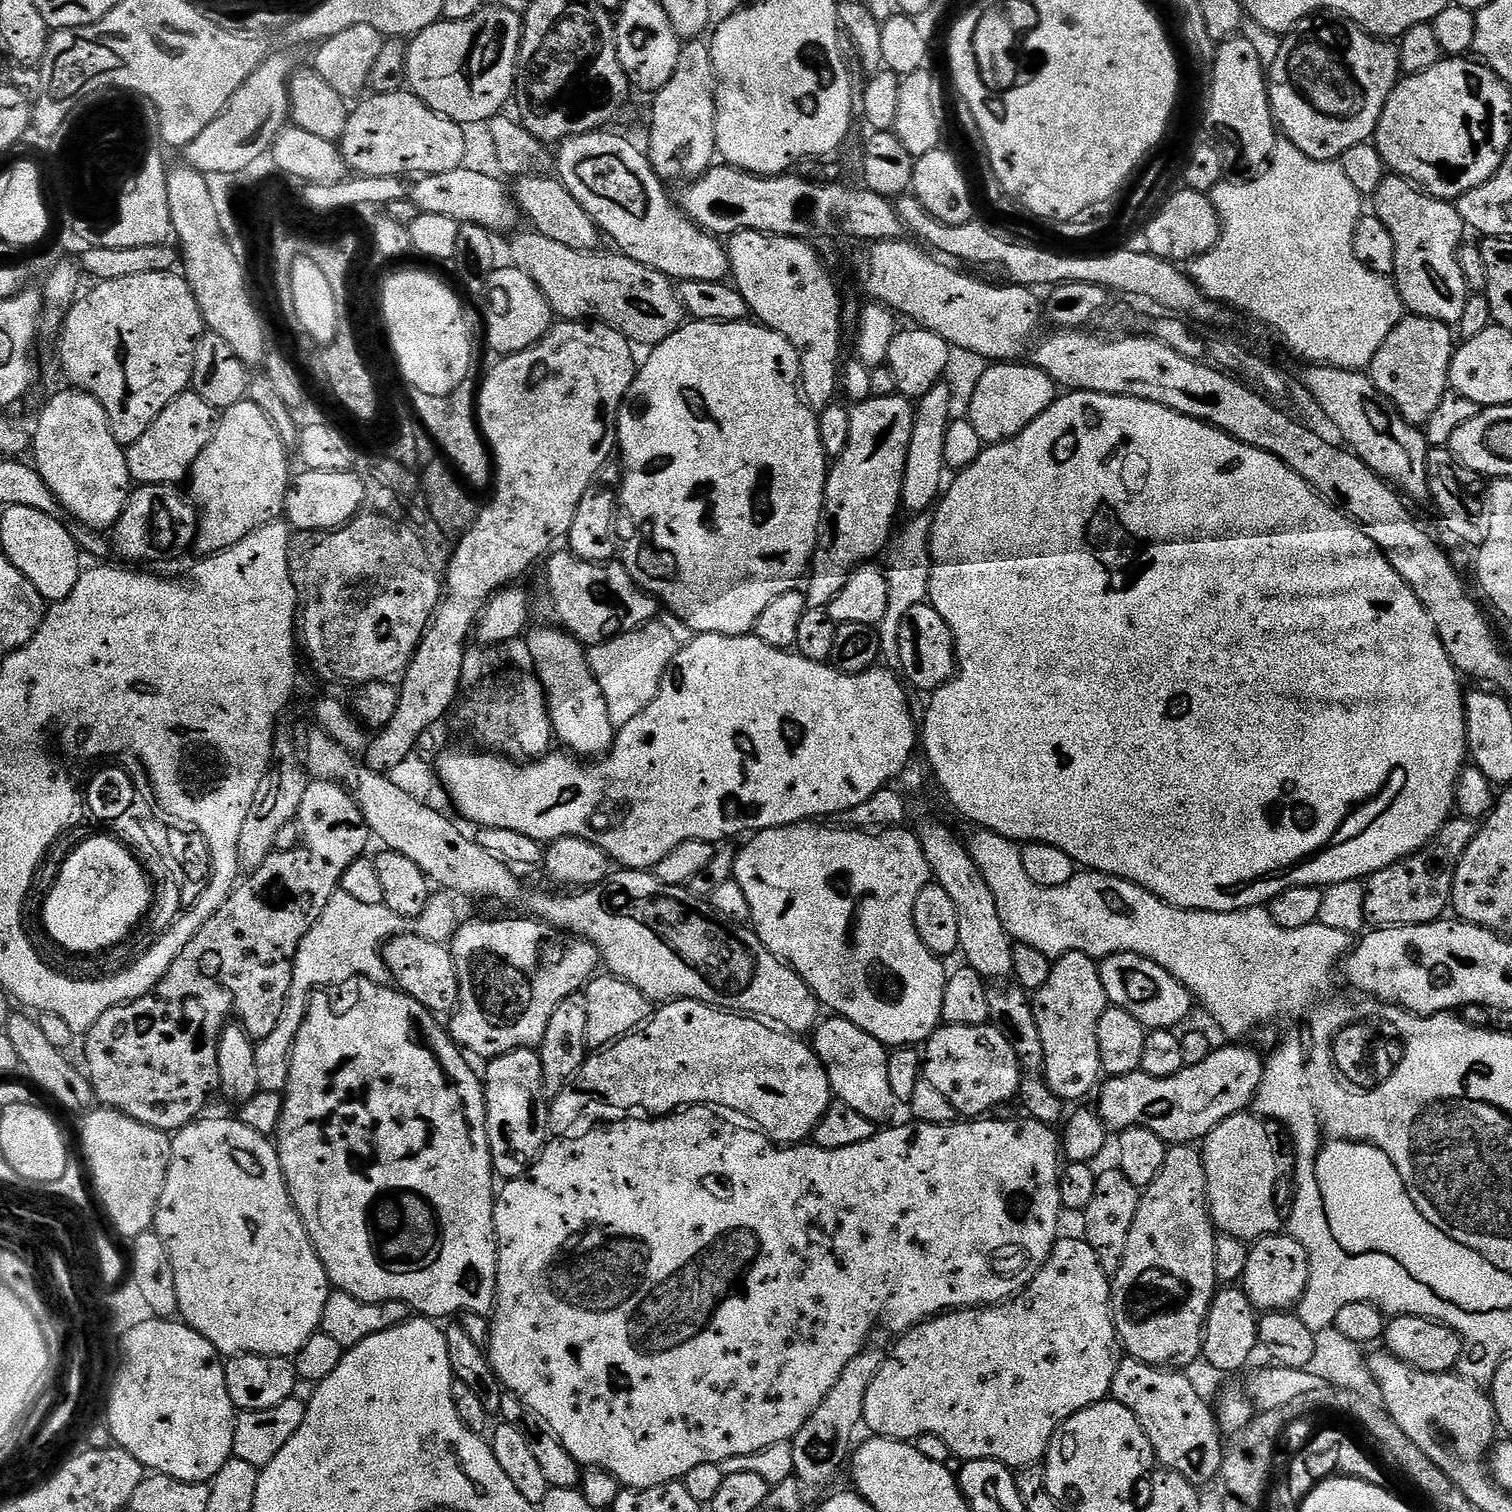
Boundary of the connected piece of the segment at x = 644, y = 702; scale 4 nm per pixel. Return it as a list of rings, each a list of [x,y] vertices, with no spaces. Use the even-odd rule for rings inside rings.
[[[661,622],[643,624],[633,632],[607,640],[604,644],[593,644],[587,649],[588,664],[592,673],[598,678],[598,686],[602,686],[602,694],[606,694],[606,706],[610,709],[610,722],[617,729],[626,726],[654,702],[660,692],[660,683],[664,680],[670,662],[676,656],[678,643],[676,636]]]

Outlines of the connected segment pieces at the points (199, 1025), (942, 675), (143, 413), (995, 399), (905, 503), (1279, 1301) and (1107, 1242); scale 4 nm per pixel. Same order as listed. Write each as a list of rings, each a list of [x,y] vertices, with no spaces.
[[[313,779],[308,785],[306,794],[303,795],[303,801],[300,803],[298,813],[298,832],[302,840],[302,846],[292,852],[273,852],[270,858],[261,868],[255,869],[248,881],[241,883],[228,897],[224,908],[190,943],[186,950],[172,964],[172,968],[164,976],[164,979],[156,985],[154,991],[149,996],[144,996],[141,1000],[136,1000],[123,1007],[112,1008],[104,1016],[101,1016],[98,1023],[86,1034],[88,1040],[84,1044],[84,1060],[88,1063],[86,1075],[92,1083],[92,1095],[97,1101],[100,1100],[105,1109],[113,1112],[120,1112],[123,1116],[129,1116],[134,1122],[145,1124],[146,1126],[158,1130],[175,1134],[187,1124],[193,1123],[201,1115],[201,1112],[207,1107],[213,1099],[212,1091],[217,1091],[220,1079],[218,1078],[218,1046],[220,1045],[220,1036],[223,1035],[228,1020],[232,1015],[236,1015],[239,1023],[245,1032],[253,1038],[263,1038],[271,1036],[274,1029],[280,1025],[280,1019],[284,1017],[286,1001],[289,999],[292,991],[292,963],[296,960],[296,955],[300,949],[300,943],[310,934],[310,930],[322,918],[326,906],[330,906],[332,895],[340,888],[340,880],[344,876],[346,869],[365,855],[364,852],[371,844],[374,844],[374,837],[358,802],[352,799],[352,793],[342,784],[335,784],[329,780]]]
[[[931,602],[914,606],[906,614],[906,618],[902,619],[900,642],[900,672],[903,679],[913,689],[915,689],[914,687],[921,688],[925,694],[931,694],[956,675],[958,671],[956,666],[956,640],[952,636],[946,618],[942,618],[942,614],[938,614],[938,610]]]
[[[175,271],[134,274],[134,278],[102,280],[95,286],[97,288],[90,289],[88,293],[85,291],[76,300],[72,309],[69,310],[68,316],[64,319],[62,331],[58,336],[60,337],[60,364],[64,367],[69,382],[72,383],[69,385],[75,386],[79,391],[88,392],[102,405],[108,415],[108,425],[112,428],[114,438],[120,445],[127,446],[138,442],[138,438],[142,438],[142,434],[146,434],[146,430],[150,430],[150,422],[154,422],[154,418],[158,418],[158,414],[162,414],[162,410],[166,410],[166,406],[170,406],[170,402],[174,402],[174,398],[178,398],[183,392],[189,391],[192,371],[194,370],[194,358],[196,357],[196,342],[204,335],[206,325],[204,316],[200,312],[198,302],[194,298],[187,280]]]
[[[1024,362],[989,363],[974,389],[966,419],[986,446],[1013,440],[1058,399],[1058,385],[1050,378],[1050,374],[1031,362],[1020,363]]]
[[[941,382],[933,386],[928,393],[919,397],[915,405],[916,417],[914,430],[910,434],[910,450],[906,454],[904,481],[900,503],[903,511],[908,514],[922,514],[937,501],[945,487],[944,447],[946,446],[946,430],[953,419],[951,414],[952,389],[947,383]]]
[[[1277,1234],[1274,1236],[1263,1236],[1261,1240],[1255,1241],[1249,1247],[1246,1258],[1246,1270],[1242,1281],[1242,1290],[1250,1298],[1252,1305],[1256,1307],[1257,1313],[1267,1314],[1269,1312],[1287,1312],[1295,1309],[1308,1285],[1308,1255],[1306,1250],[1290,1234]]]
[[[1105,1167],[1097,1175],[1094,1198],[1082,1213],[1084,1219],[1082,1236],[1087,1240],[1090,1250],[1098,1254],[1098,1262],[1109,1274],[1114,1274],[1122,1266],[1126,1242],[1130,1242],[1130,1230],[1134,1226],[1134,1214],[1138,1214],[1141,1195],[1141,1189],[1130,1182],[1119,1167]]]

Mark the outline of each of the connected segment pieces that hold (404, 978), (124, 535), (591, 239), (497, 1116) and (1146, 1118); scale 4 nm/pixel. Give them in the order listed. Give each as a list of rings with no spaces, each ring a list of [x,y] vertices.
[[[422,934],[395,936],[383,949],[388,975],[399,991],[413,996],[417,1002],[433,1014],[452,1014],[460,1007],[460,982],[462,977],[456,969],[451,951],[443,943],[427,940]]]
[[[147,484],[130,493],[123,514],[112,530],[112,544],[128,560],[156,560],[193,547],[199,524],[198,506],[188,498],[189,493],[174,484]]]
[[[555,175],[551,176],[525,176],[514,188],[514,199],[532,224],[535,231],[546,238],[554,238],[554,242],[562,242],[562,246],[570,246],[570,250],[594,252],[601,247],[602,233],[596,223],[582,210],[578,198],[566,190],[566,186]]]
[[[536,1050],[498,1056],[487,1065],[484,1101],[488,1107],[488,1145],[492,1166],[501,1181],[523,1180],[550,1143],[550,1100],[544,1091],[542,1062]]]
[[[1217,1047],[1198,1066],[1183,1068],[1176,1076],[1156,1078],[1142,1071],[1132,1072],[1129,1076],[1112,1078],[1103,1085],[1104,1093],[1100,1096],[1098,1111],[1104,1127],[1109,1130],[1125,1130],[1129,1128],[1148,1128],[1168,1146],[1191,1145],[1203,1141],[1223,1120],[1245,1111],[1255,1101],[1256,1091],[1264,1077],[1266,1060],[1252,1048],[1220,1048]]]

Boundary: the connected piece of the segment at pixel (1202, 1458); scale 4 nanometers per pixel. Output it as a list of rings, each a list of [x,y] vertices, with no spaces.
[[[1124,1358],[1117,1363],[1110,1396],[1122,1406],[1126,1406],[1126,1410],[1130,1410],[1134,1418],[1138,1418],[1146,1438],[1150,1438],[1150,1446],[1154,1450],[1157,1461],[1167,1471],[1177,1472],[1182,1478],[1197,1486],[1205,1486],[1204,1484],[1210,1483],[1212,1479],[1216,1480],[1221,1475],[1226,1449],[1225,1441],[1220,1441],[1222,1429],[1215,1411],[1200,1397],[1199,1390],[1192,1385],[1188,1374],[1180,1370],[1152,1368],[1140,1360]]]

